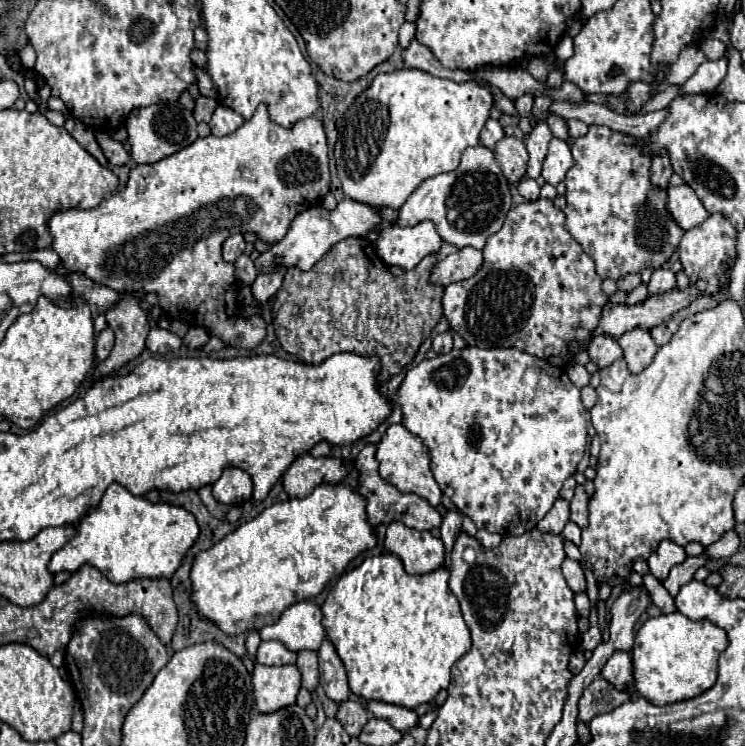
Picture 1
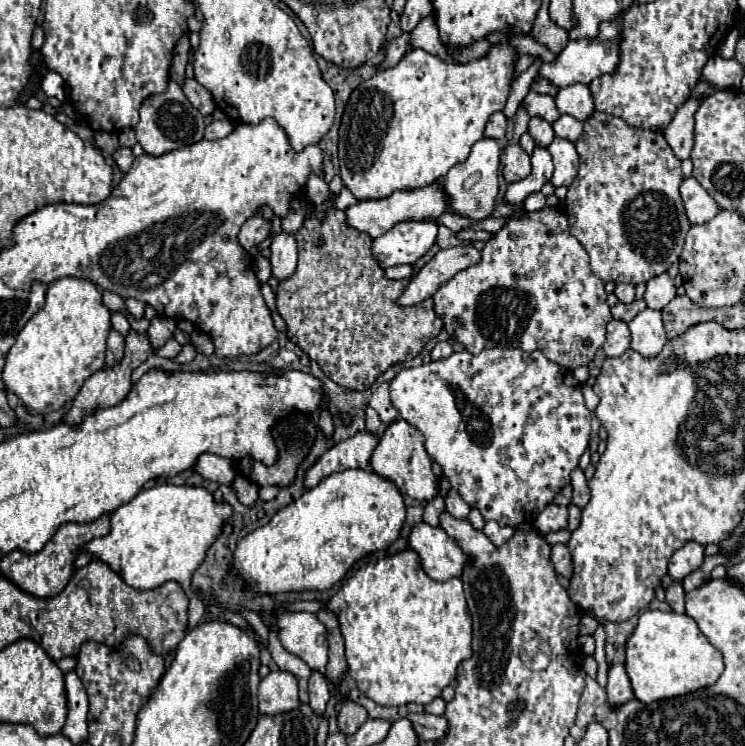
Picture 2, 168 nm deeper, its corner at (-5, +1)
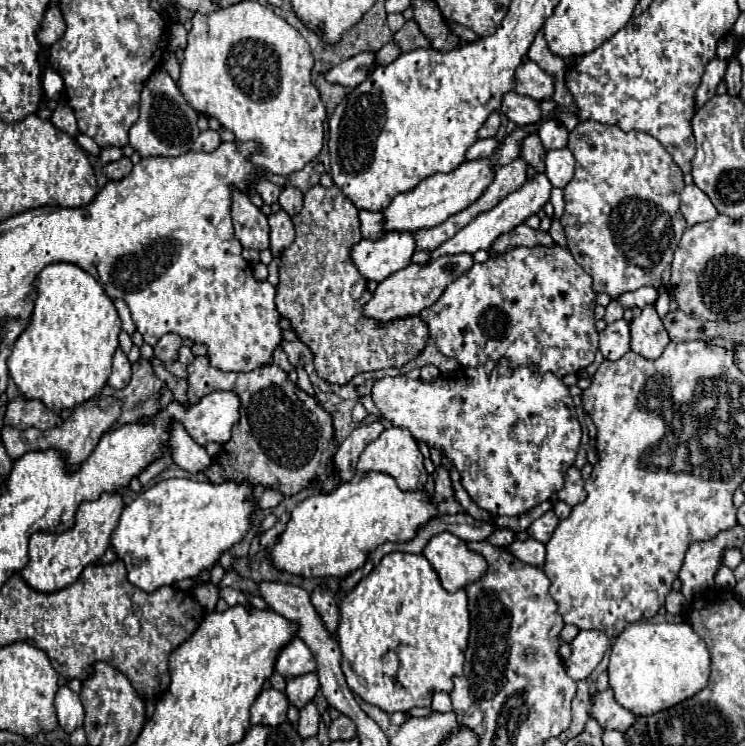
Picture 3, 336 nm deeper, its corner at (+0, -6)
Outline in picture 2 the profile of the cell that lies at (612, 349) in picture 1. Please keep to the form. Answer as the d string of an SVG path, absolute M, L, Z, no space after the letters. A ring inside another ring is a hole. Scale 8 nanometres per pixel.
M612 320L608 324L606 332L606 342L604 342L604 352L606 356L622 356L630 348L630 330L626 322Z

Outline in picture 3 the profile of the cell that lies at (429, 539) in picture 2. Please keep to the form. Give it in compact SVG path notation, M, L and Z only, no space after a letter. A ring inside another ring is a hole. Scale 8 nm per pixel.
M451 533L433 535L425 545L423 555L437 571L441 587L451 593L473 583L487 569L485 559L469 551L467 543Z

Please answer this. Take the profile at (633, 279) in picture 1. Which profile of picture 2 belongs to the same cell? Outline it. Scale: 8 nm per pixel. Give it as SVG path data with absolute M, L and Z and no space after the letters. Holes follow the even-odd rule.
M618 284L616 286L616 298L622 304L632 304L634 302L634 286L632 284Z

